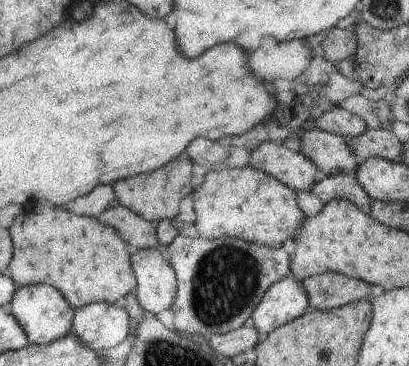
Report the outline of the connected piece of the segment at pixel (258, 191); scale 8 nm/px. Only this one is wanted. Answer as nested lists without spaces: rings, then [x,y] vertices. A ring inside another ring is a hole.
[[[257,168],[209,169],[193,193],[194,227],[207,240],[228,236],[269,248],[293,239],[305,215],[296,204],[296,193],[274,176]]]

